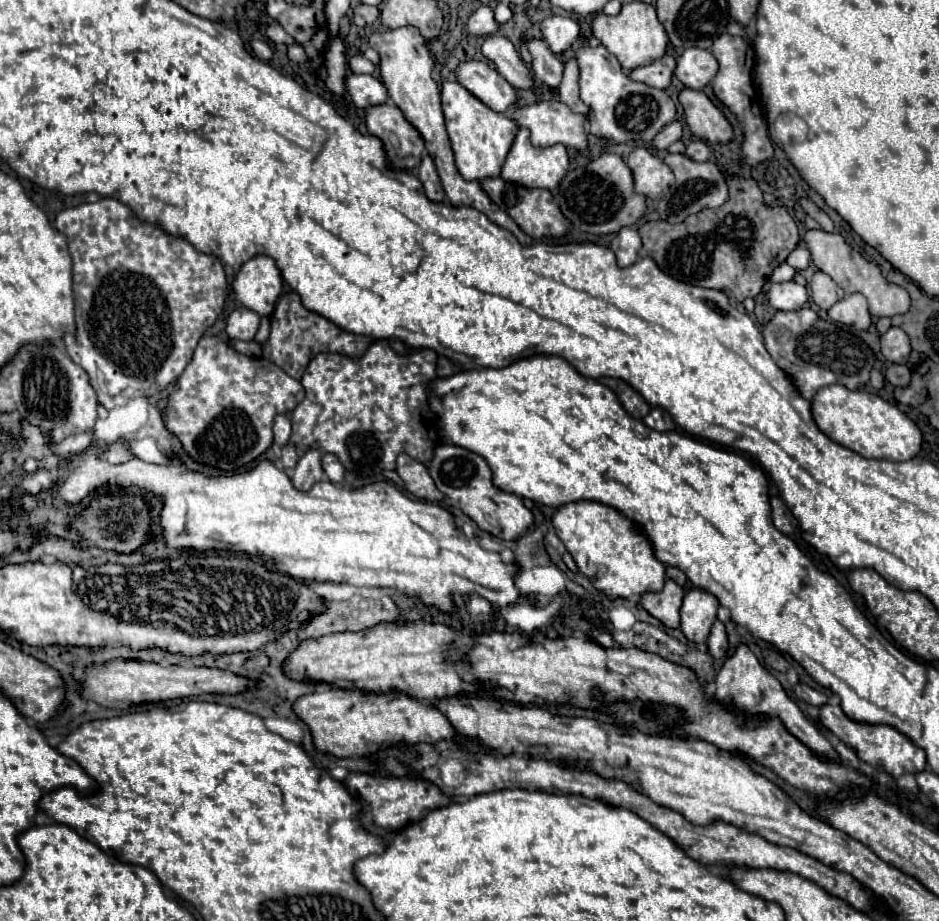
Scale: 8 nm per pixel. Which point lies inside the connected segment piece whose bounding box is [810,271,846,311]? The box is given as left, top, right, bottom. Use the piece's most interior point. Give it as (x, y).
(825, 292)

